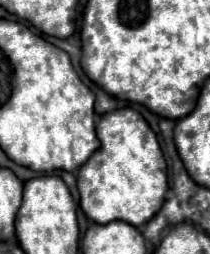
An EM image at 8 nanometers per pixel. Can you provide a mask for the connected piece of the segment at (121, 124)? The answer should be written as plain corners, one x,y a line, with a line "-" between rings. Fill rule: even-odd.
119,108
101,116
95,130
101,148
77,172
81,210
97,224
123,220
141,226
149,222
161,208
167,192
165,158
155,132
133,108

